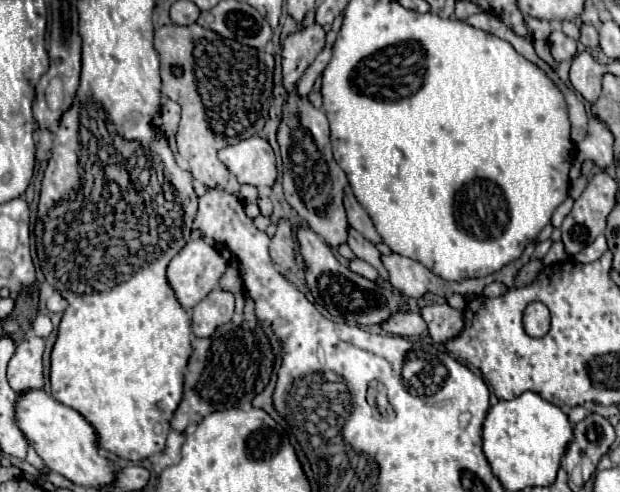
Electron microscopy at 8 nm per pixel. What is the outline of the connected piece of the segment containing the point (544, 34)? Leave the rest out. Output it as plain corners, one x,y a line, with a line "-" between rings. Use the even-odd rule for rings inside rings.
525,16
525,22
527,22
527,28
529,28
529,32
533,34
535,40
547,40
549,38
551,24
547,20
537,20
537,18
531,18
531,16

